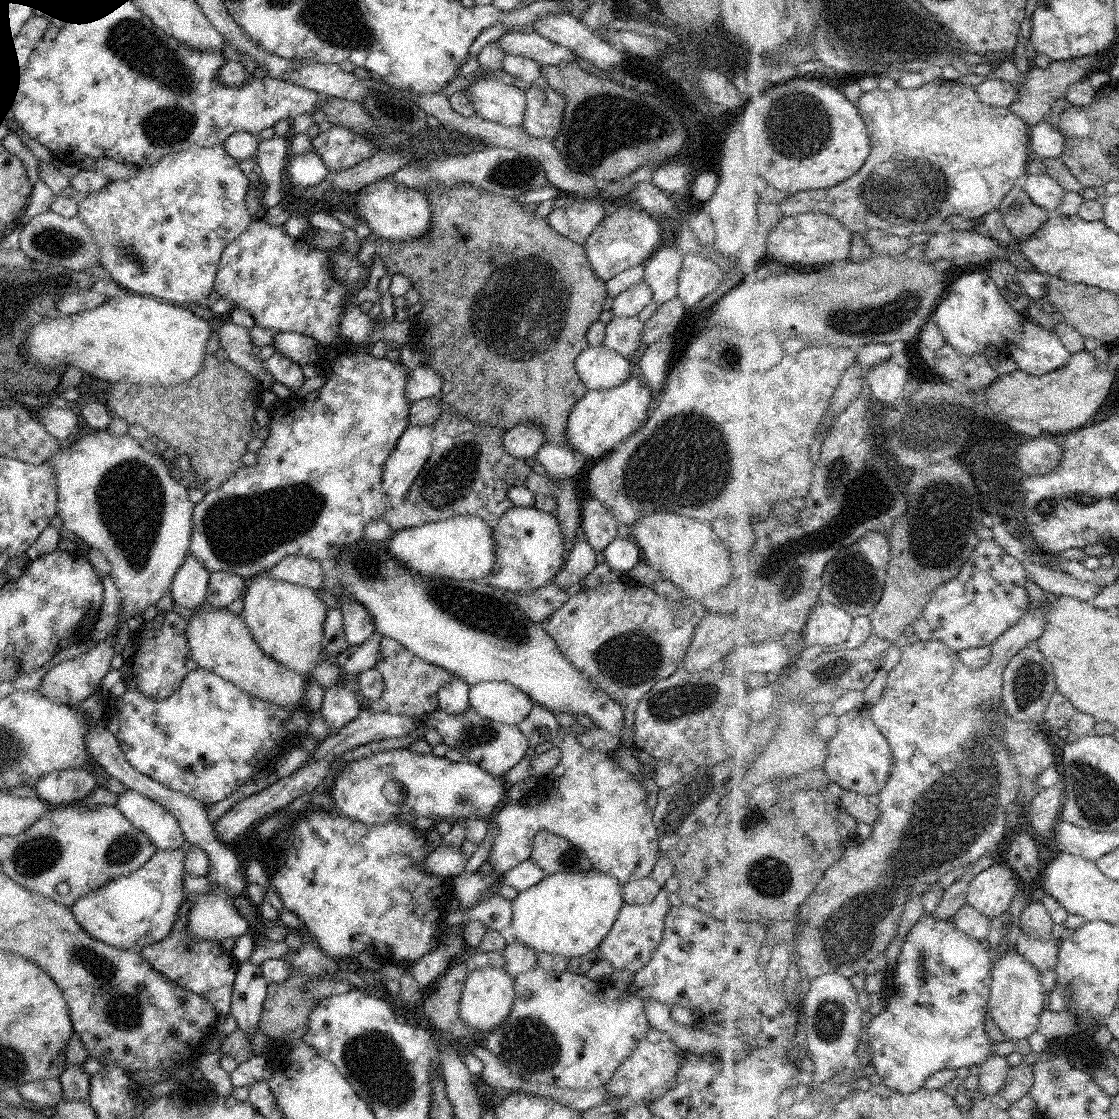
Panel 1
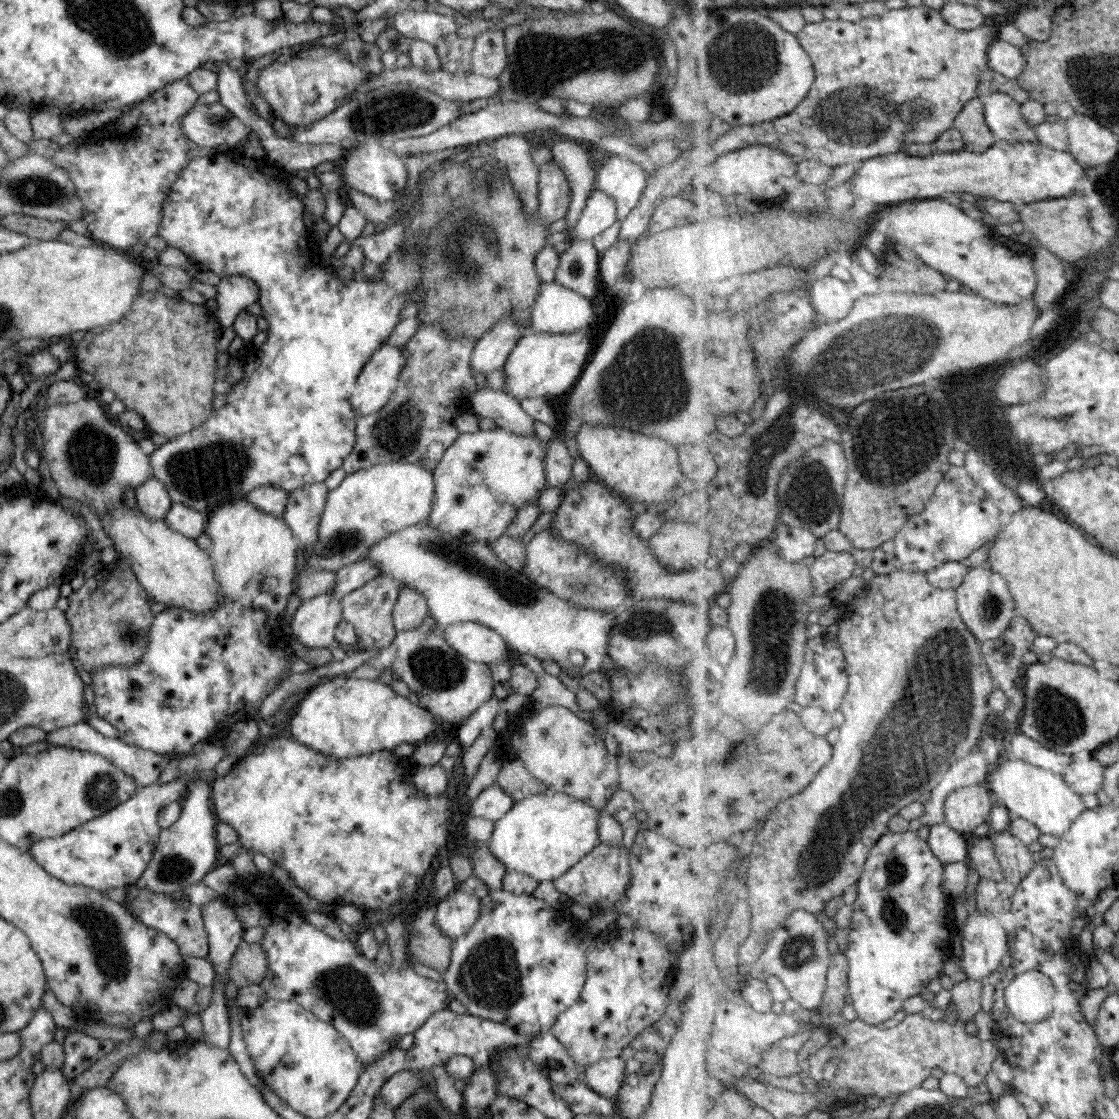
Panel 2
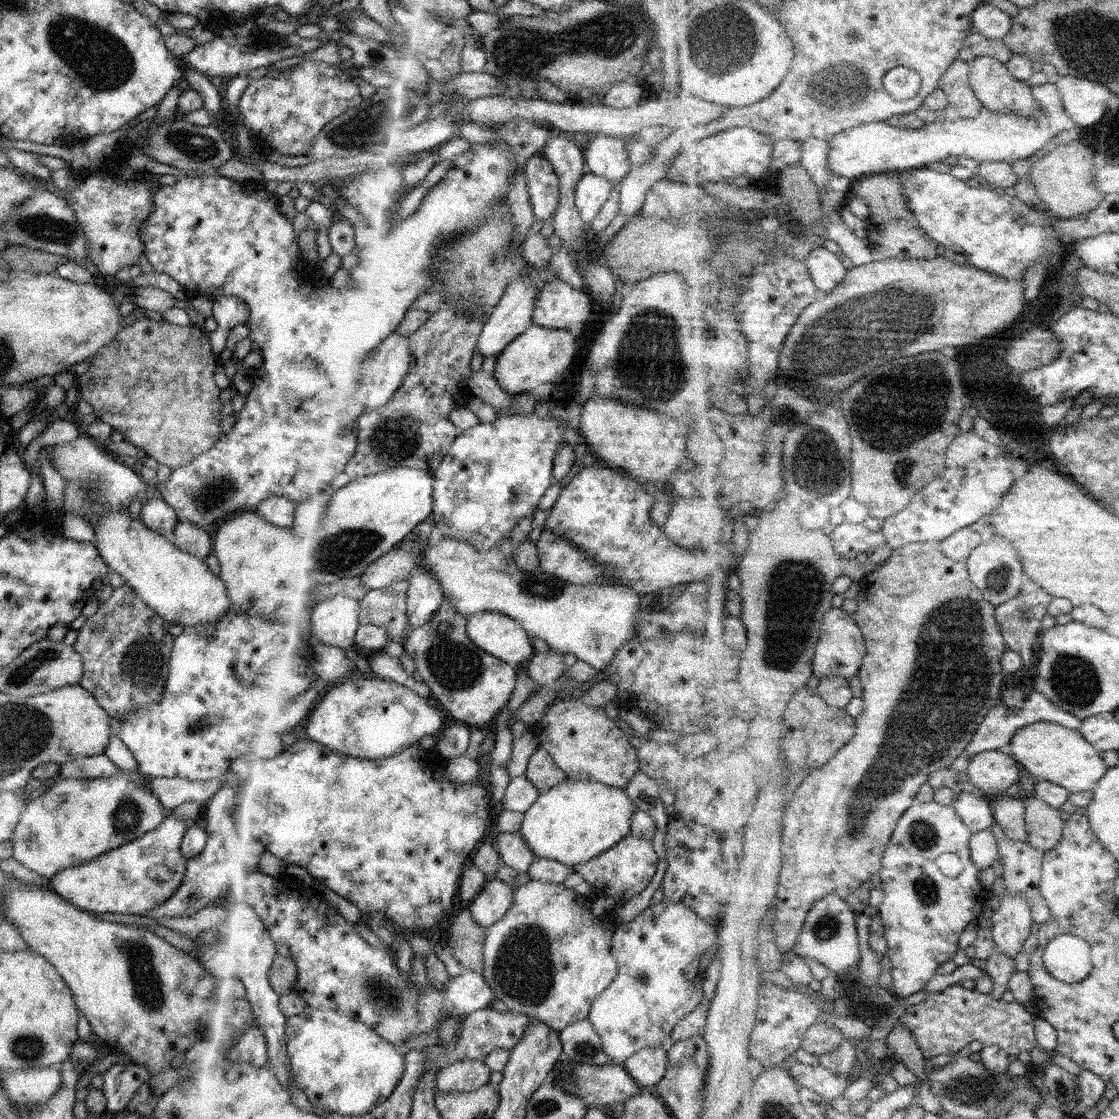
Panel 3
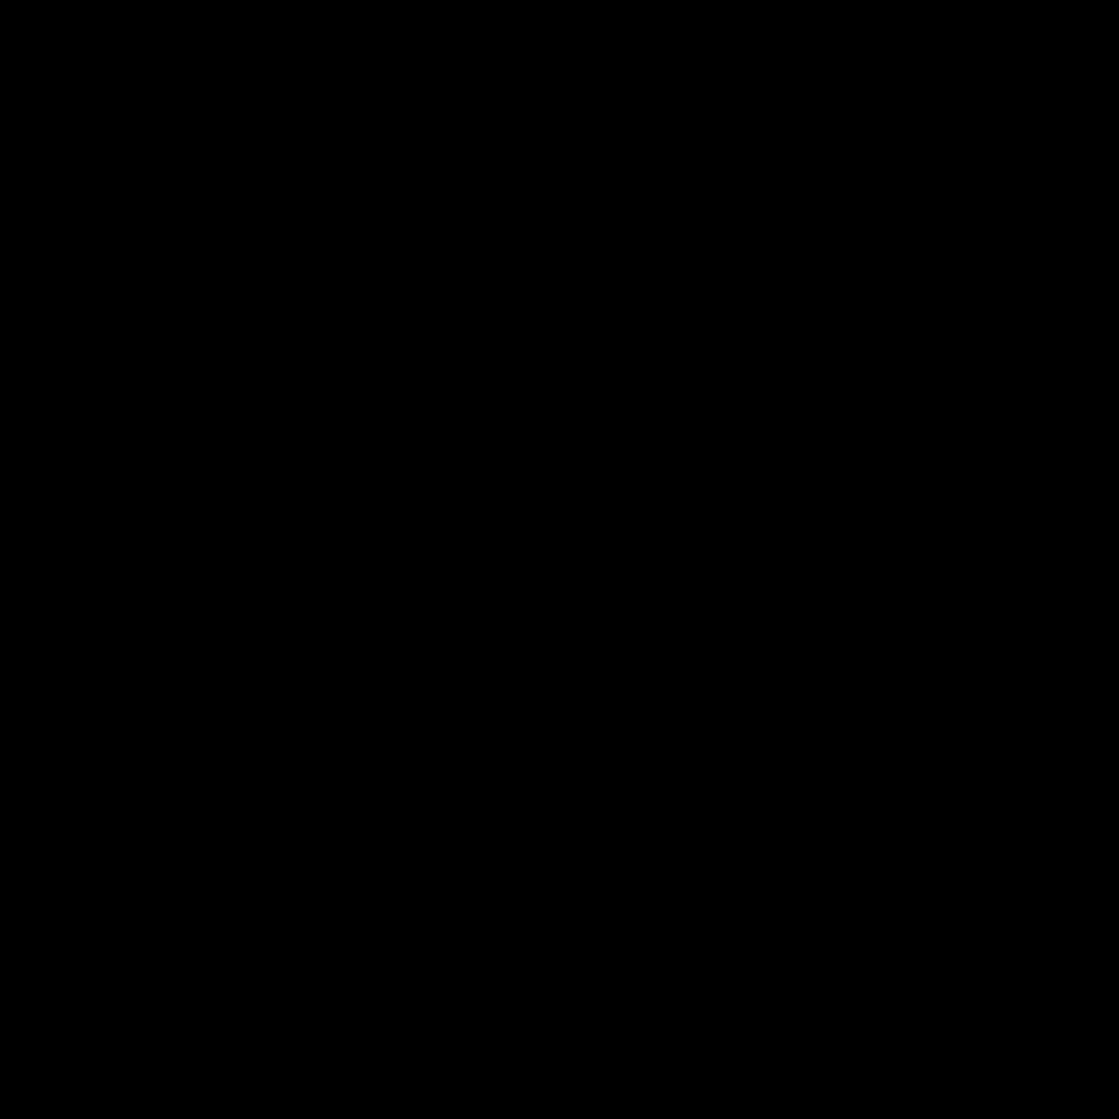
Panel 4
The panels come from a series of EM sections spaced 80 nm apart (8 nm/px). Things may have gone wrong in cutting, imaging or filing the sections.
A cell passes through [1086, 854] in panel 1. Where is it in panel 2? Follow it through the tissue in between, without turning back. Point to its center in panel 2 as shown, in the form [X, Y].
[1021, 747]

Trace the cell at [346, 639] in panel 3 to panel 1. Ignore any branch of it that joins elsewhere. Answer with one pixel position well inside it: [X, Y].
[340, 704]

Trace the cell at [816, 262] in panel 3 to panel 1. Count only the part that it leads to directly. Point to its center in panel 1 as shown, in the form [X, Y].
[887, 381]

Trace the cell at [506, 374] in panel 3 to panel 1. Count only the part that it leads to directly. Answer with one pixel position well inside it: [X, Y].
[599, 421]

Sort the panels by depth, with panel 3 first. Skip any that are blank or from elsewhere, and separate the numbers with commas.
3, 2, 1

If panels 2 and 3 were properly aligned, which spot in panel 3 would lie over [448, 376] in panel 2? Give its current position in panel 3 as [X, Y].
[449, 373]

